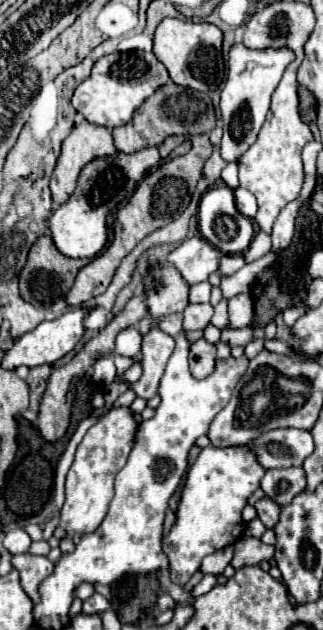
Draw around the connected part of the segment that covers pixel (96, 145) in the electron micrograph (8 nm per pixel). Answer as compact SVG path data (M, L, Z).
M89 121L75 125L71 135L63 141L63 151L61 151L61 157L59 157L57 167L53 171L53 177L51 177L53 201L61 205L71 197L71 193L75 191L75 185L77 185L77 175L81 173L81 167L85 167L85 163L89 163L97 157L109 157L109 155L115 155L115 153L117 153L117 149L113 145L113 137L111 137L111 131L107 127L93 125Z

